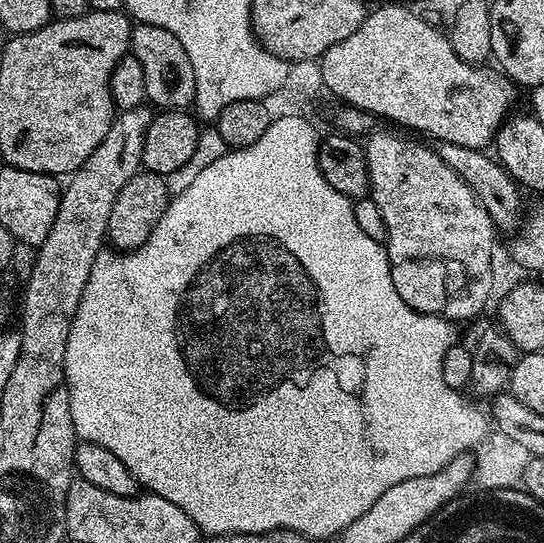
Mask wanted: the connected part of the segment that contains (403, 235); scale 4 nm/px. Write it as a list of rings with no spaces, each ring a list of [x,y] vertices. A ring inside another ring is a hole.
[[[394,129],[378,130],[366,139],[365,149],[371,181],[369,197],[377,204],[377,208],[381,208],[381,216],[385,220],[387,257],[395,254],[395,262],[411,258],[411,254],[443,254],[443,258],[459,258],[459,262],[467,266],[466,283],[462,287],[463,295],[461,290],[458,296],[450,299],[450,309],[460,310],[467,318],[473,317],[482,308],[491,290],[491,253],[495,250],[497,231],[491,223],[489,212],[475,197],[469,184],[465,184],[465,180],[461,180],[461,176],[457,176],[457,172],[453,172],[453,168],[449,168],[441,156],[437,156],[435,149],[423,143],[426,141],[415,136],[402,138],[394,134],[399,133]]]

